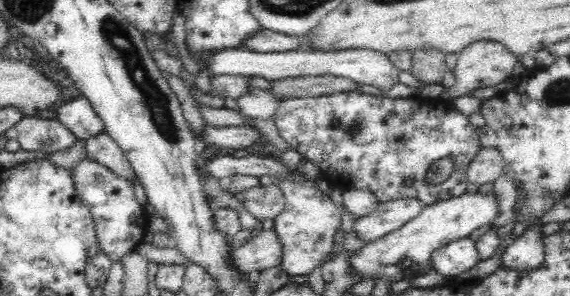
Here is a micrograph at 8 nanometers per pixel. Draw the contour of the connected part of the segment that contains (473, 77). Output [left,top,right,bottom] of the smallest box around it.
[440,41,517,101]

